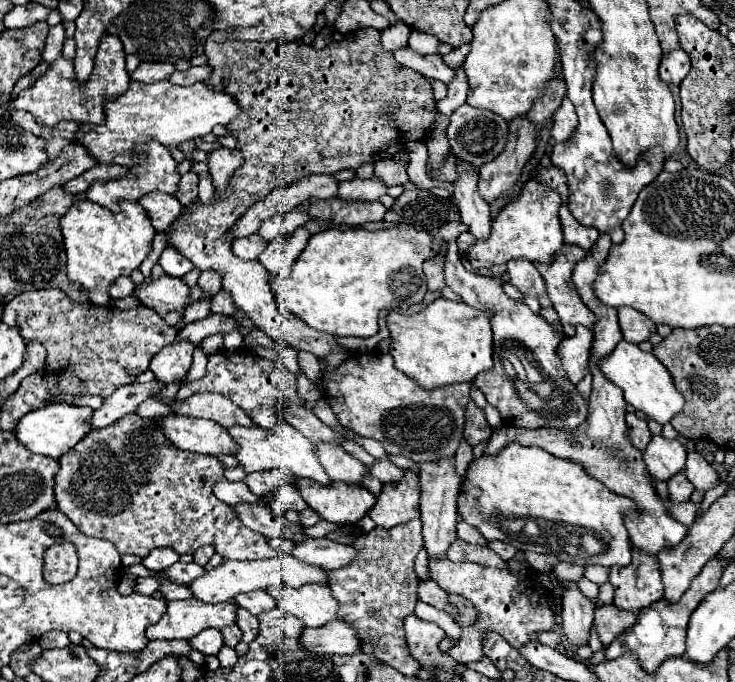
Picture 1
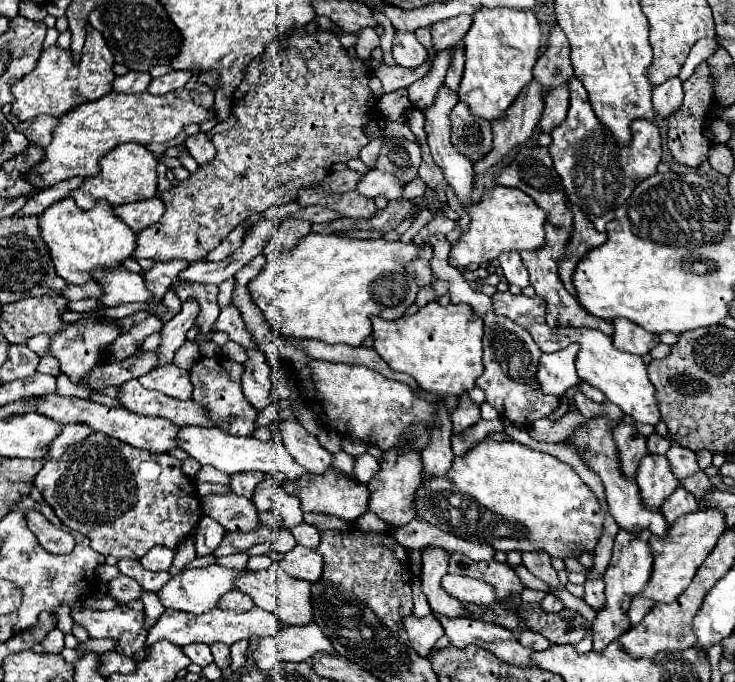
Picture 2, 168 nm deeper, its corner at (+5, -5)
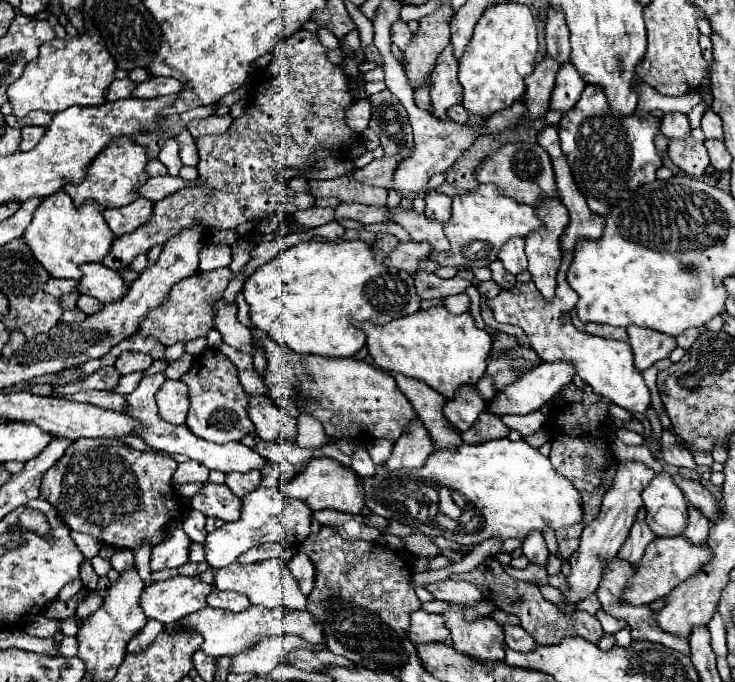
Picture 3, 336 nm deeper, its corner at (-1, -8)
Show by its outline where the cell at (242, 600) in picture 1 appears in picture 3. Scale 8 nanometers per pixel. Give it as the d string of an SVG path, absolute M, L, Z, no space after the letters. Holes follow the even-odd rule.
M211 592L207 596L207 604L211 608L223 608L229 612L243 612L247 606L251 606L251 602L237 592Z

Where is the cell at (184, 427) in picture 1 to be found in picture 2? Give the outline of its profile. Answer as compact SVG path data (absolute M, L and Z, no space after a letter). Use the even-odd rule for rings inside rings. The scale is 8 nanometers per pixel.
M57 393L53 395L41 395L41 397L31 397L35 401L35 411L57 421L59 425L67 423L83 423L91 427L93 431L105 433L109 437L115 437L131 447L145 449L151 453L167 453L169 449L177 447L175 435L177 435L177 425L169 423L167 419L161 417L145 417L145 415L133 415L125 411L123 407L105 407L95 401L85 401L85 399L75 399L75 397L61 397Z

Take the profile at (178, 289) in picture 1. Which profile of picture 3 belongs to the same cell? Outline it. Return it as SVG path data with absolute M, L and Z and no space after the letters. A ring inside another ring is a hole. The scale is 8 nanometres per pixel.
M83 264L83 278L79 282L79 292L97 298L101 304L111 304L127 294L129 284L123 282L119 270L111 270L103 264Z

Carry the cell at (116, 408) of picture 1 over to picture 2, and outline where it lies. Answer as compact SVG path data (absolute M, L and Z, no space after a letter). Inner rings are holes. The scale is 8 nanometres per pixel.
M69 425L69 427L63 427L61 433L51 441L49 449L47 449L47 455L45 459L59 459L65 449L81 439L85 439L87 435L91 435L93 431L89 431L89 427L81 427L81 425Z

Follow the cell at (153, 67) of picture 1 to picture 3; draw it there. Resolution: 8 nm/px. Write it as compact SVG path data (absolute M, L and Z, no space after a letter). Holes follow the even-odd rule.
M123 78L123 80L113 80L109 90L107 90L107 100L119 100L119 98L129 98L131 92L135 90L135 82L131 78Z

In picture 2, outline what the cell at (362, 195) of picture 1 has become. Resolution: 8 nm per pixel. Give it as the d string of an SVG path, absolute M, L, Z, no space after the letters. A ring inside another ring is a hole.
M371 169L357 185L357 191L371 199L379 195L385 195L387 199L401 199L403 187L405 183L401 183L401 179L397 179L395 175L379 171L379 169Z

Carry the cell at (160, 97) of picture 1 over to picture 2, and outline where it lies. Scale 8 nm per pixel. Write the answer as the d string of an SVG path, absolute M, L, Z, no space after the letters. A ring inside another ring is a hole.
M177 89L165 95L147 95L147 91L143 91L141 95L125 95L111 91L105 97L77 105L73 107L73 111L59 117L59 125L53 131L53 139L45 147L43 161L27 173L27 179L35 187L41 179L41 185L45 181L45 187L49 187L71 177L97 175L97 161L113 147L129 141L135 141L139 145L165 143L175 139L185 125L201 125L205 119L209 119L209 111L193 103L191 93L187 89Z

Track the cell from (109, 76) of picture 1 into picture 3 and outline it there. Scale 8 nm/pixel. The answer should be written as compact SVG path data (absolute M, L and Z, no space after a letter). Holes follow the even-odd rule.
M85 22L85 34L75 38L55 38L39 48L39 58L29 62L23 76L7 90L9 104L17 118L27 116L31 110L43 110L57 114L69 106L99 106L105 102L105 92L115 80L115 60L103 46L103 38L95 30L93 22Z

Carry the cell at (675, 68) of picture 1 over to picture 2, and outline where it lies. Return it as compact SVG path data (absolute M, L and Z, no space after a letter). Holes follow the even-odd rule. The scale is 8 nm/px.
M669 79L661 87L653 89L653 111L657 117L667 119L669 115L677 113L677 109L683 103L683 89L681 89L681 79Z

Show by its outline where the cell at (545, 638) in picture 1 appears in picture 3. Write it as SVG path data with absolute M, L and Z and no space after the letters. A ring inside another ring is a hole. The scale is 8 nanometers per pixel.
M503 626L503 630L505 630L505 644L513 650L531 652L539 646L537 642L533 642L533 638L521 626Z

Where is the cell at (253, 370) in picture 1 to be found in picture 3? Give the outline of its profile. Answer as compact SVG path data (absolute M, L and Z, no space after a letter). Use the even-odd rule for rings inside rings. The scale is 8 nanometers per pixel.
M213 348L205 350L203 354L193 358L191 370L183 374L181 380L189 386L189 400L191 400L185 424L195 436L217 444L227 444L233 440L241 440L249 432L255 432L255 426L247 414L249 396L239 382L235 364L225 354Z

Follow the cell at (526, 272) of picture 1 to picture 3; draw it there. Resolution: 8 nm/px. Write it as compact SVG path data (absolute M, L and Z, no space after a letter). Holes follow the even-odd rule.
M511 238L499 252L499 260L503 262L505 270L513 276L527 270L527 258L525 258L525 240L523 238Z

